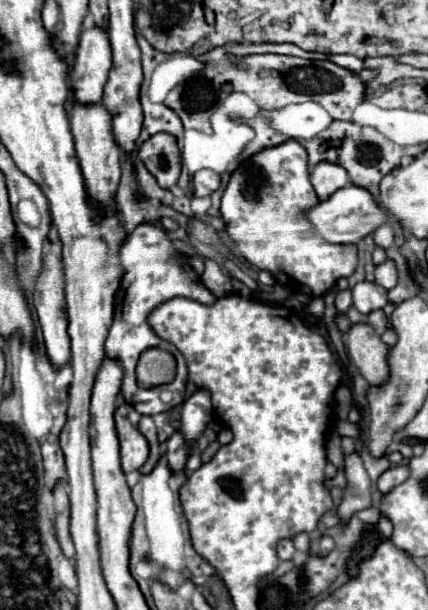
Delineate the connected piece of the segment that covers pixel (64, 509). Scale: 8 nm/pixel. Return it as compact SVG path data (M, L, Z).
M59 480L55 486L55 530L61 550L67 558L75 556L73 540L69 536L69 490L67 480Z

